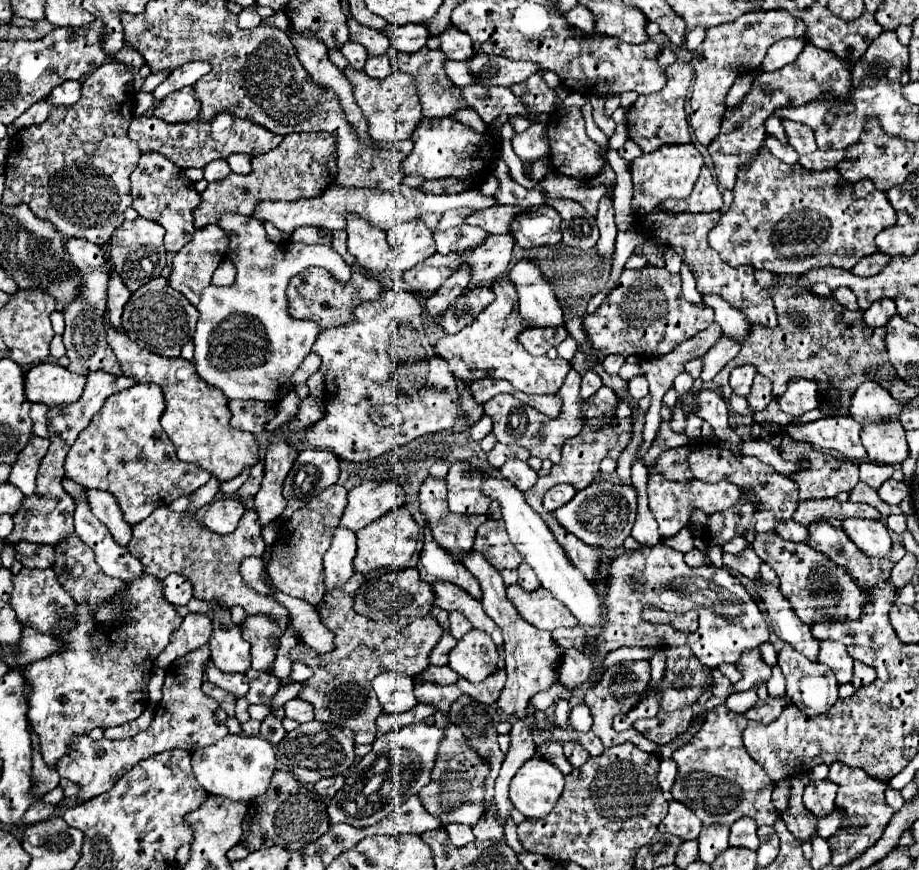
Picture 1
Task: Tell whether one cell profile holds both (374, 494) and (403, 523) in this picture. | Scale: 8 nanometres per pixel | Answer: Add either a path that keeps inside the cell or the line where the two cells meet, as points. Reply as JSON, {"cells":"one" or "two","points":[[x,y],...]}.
{"cells":"two","points":[[356,533],[365,528],[370,522],[387,514],[390,510],[405,505]]}

